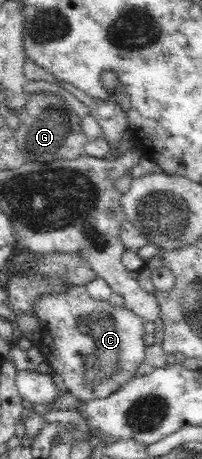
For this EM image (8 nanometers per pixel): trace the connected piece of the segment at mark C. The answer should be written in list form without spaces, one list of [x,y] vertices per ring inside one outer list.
[[[71,286],[63,293],[47,293],[37,297],[33,311],[45,323],[37,342],[40,358],[50,365],[52,374],[58,374],[63,379],[68,393],[79,400],[87,402],[109,398],[132,377],[140,375],[137,369],[144,362],[147,347],[143,342],[145,321],[124,305],[117,307],[108,301],[97,301],[90,296],[86,286]]]

